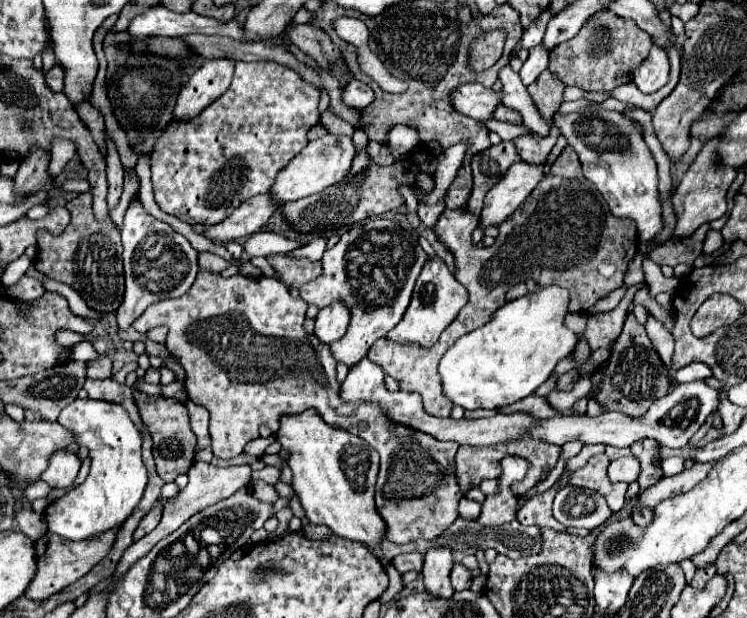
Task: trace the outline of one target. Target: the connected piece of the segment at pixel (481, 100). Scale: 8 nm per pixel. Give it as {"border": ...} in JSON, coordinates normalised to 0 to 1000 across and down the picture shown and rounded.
{"border":[[[622,134],[606,147],[604,163],[614,183],[639,196],[655,196],[673,163],[673,147],[660,147],[639,134]]]}

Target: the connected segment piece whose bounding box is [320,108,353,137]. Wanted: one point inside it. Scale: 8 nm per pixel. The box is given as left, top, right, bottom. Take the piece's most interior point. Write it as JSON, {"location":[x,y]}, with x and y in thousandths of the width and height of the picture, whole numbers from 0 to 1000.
{"location":[447,202]}

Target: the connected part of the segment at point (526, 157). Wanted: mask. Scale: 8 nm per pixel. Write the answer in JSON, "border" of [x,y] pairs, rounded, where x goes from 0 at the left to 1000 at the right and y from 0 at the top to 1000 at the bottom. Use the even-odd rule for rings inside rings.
{"border":[[[738,209],[738,218],[730,225],[716,225],[714,218],[703,218],[703,222],[692,222],[689,235],[700,261],[711,267],[724,267],[732,261],[732,251],[738,248],[743,228],[746,228],[746,209]]]}

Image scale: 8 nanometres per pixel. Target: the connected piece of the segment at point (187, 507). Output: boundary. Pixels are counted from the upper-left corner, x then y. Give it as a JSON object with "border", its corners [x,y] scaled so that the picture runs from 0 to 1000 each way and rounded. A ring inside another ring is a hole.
{"border":[[[266,746],[266,749],[258,749],[256,759],[253,759],[253,782],[250,782],[250,788],[242,791],[242,794],[237,798],[237,804],[234,804],[229,814],[221,817],[221,827],[218,827],[218,837],[216,837],[213,850],[210,850],[202,862],[197,862],[191,872],[181,875],[181,879],[165,895],[165,901],[162,901],[159,914],[157,914],[157,927],[154,927],[154,940],[151,940],[151,943],[157,943],[159,934],[170,924],[170,914],[178,914],[183,905],[189,905],[194,895],[199,895],[210,875],[216,875],[218,869],[224,869],[226,862],[232,862],[234,856],[240,856],[253,837],[258,837],[261,830],[272,827],[274,820],[280,820],[280,817],[285,817],[285,814],[290,814],[290,811],[296,811],[296,807],[309,804],[320,788],[328,788],[328,785],[333,782],[333,769],[336,769],[336,756],[333,756],[333,752],[320,752],[320,756],[288,756],[288,752],[282,752],[282,749],[269,749],[269,746]]]}

